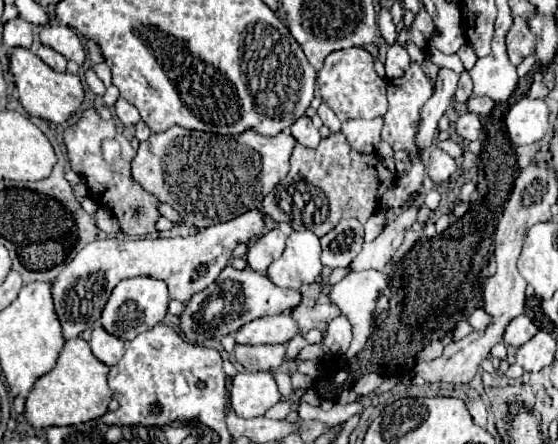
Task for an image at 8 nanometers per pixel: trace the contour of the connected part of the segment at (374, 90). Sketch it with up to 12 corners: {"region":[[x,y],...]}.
{"region":[[363,47],[339,49],[317,73],[341,121],[387,111],[387,81]]}

